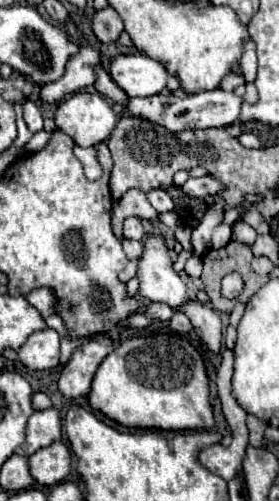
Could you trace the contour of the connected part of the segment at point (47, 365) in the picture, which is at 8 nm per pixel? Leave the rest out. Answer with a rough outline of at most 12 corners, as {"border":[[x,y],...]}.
{"border":[[55,329],[29,335],[19,349],[27,369],[59,365],[61,337]]}

